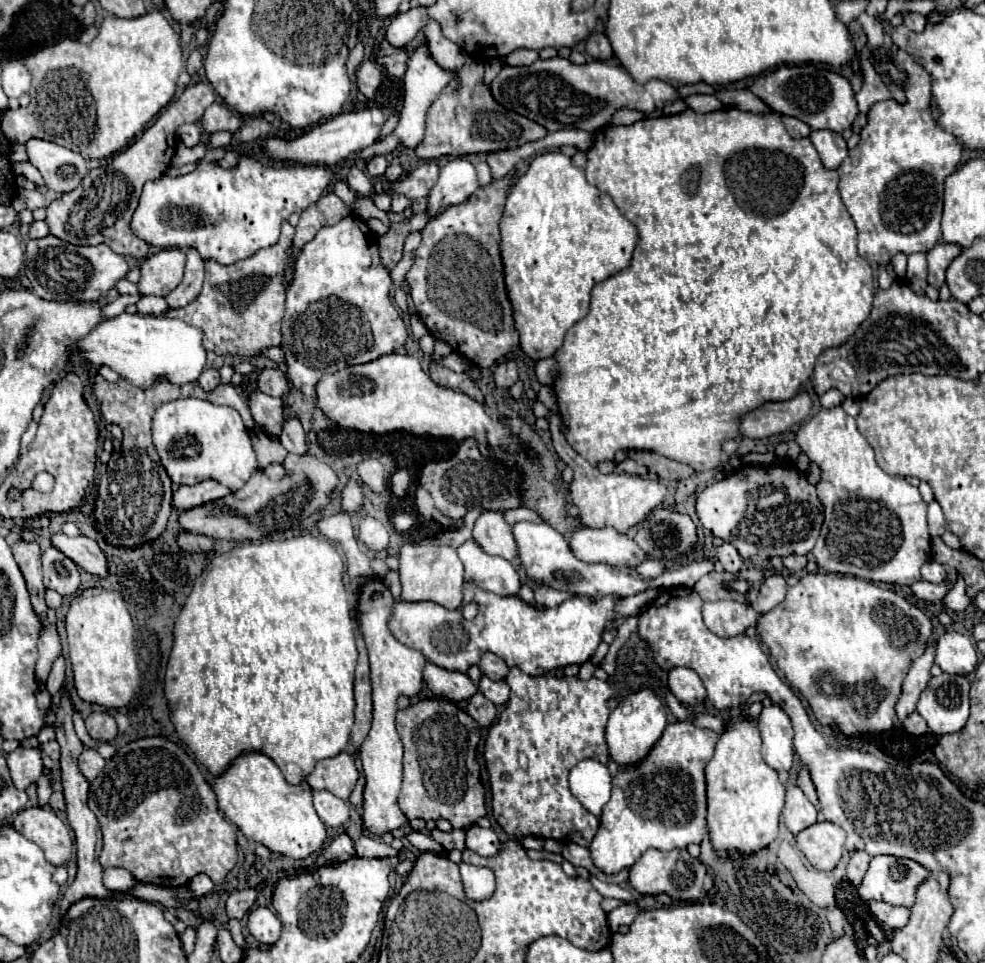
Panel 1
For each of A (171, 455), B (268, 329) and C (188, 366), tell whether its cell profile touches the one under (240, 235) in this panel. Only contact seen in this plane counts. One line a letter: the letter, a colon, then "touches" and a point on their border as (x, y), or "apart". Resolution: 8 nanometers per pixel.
A: apart
B: touches (249, 255)
C: apart

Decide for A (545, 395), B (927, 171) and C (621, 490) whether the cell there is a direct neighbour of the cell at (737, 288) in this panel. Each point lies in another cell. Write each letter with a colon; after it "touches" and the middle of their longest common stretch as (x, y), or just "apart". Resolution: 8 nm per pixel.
A: touches (556, 399)
B: touches (852, 220)
C: touches (570, 445)

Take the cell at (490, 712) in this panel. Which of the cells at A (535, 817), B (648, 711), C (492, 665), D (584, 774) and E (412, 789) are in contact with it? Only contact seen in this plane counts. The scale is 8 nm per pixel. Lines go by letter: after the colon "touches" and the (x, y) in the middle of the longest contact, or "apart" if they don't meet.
A: touches (496, 718)
B: apart
C: apart
D: apart
E: touches (471, 717)

